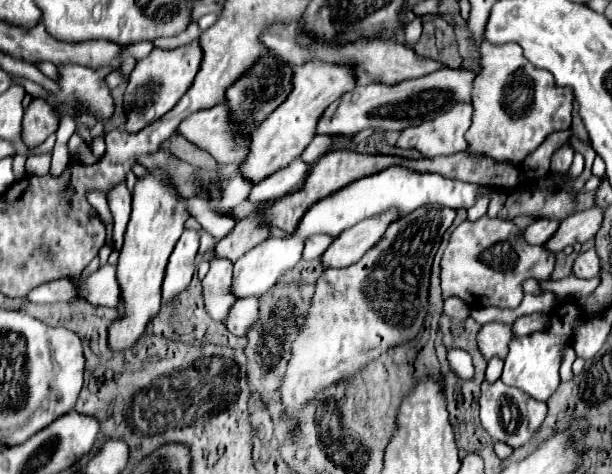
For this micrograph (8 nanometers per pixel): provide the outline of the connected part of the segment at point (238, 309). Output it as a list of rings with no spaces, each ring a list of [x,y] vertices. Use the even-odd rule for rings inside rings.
[[[248,297],[248,299],[238,299],[232,305],[224,325],[232,335],[244,337],[248,333],[248,325],[256,323],[256,319],[258,319],[258,299]]]

